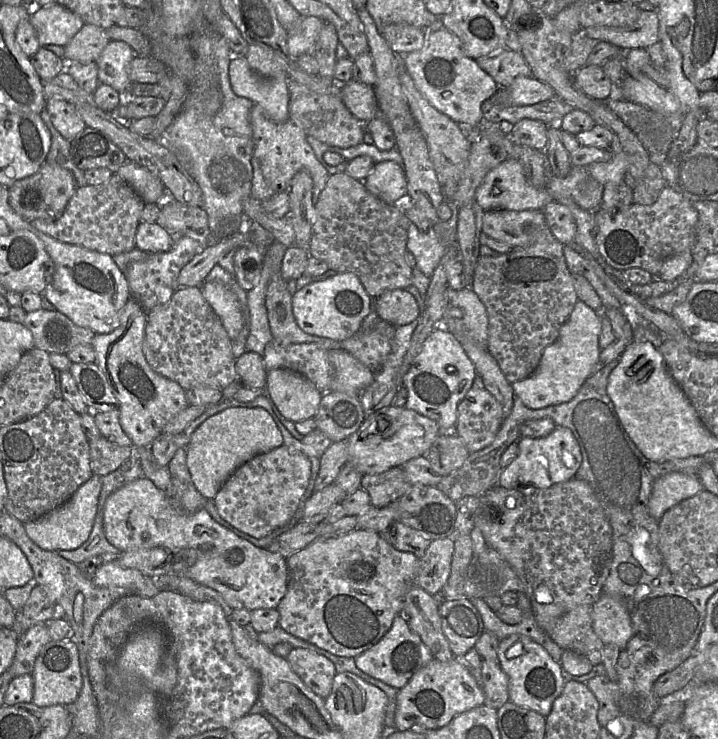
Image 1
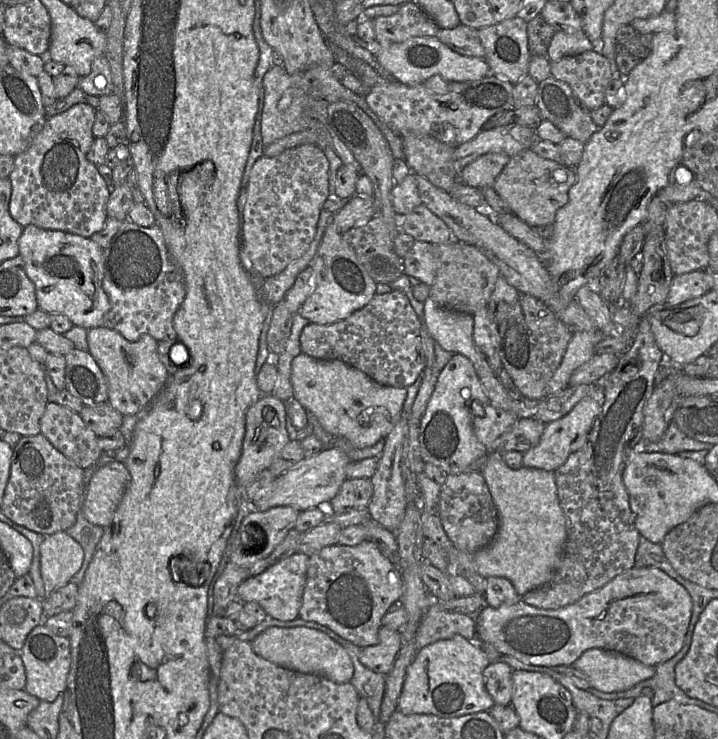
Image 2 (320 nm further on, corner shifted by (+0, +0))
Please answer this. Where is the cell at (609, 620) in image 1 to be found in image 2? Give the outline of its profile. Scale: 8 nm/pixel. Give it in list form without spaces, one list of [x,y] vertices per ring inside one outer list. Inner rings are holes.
[[[632,567],[576,602],[559,609],[537,608],[522,599],[499,607],[485,606],[474,616],[475,636],[493,646],[500,654],[513,656],[535,666],[571,665],[586,650],[599,648],[622,653],[655,667],[681,650],[691,612],[692,600],[688,591],[664,571],[658,568]]]

